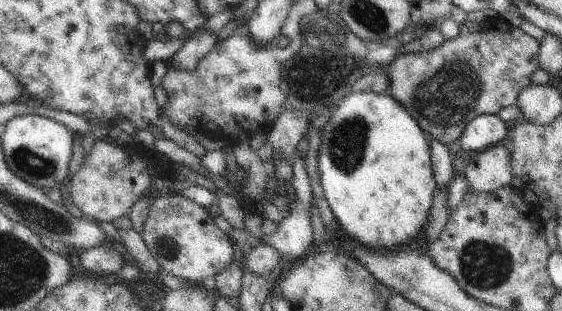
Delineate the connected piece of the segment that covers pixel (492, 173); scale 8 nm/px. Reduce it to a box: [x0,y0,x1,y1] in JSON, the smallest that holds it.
[465,143,515,193]

